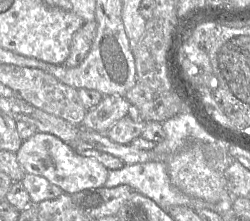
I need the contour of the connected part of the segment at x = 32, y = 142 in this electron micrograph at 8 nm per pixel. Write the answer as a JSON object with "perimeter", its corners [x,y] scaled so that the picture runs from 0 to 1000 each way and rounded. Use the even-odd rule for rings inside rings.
{"perimeter":[[[144,597],[92,638],[64,706],[100,783],[180,801],[280,882],[344,855],[416,846],[432,810],[436,769],[408,738],[320,701],[288,661],[196,602]]]}

